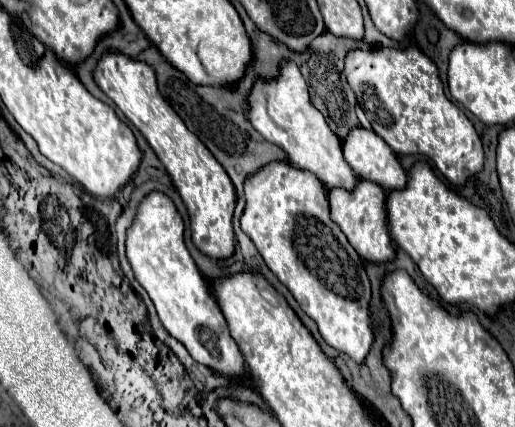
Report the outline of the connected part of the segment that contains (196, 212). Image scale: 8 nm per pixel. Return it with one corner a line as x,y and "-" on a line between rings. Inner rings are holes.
105,53
95,67
95,83
123,111
123,115
143,133
167,173
173,179
189,215
193,241
199,251
211,259
227,259
235,251
235,233
231,225
235,209
235,189
211,151
185,127
181,117
161,97
155,73
147,63
135,61
123,53

